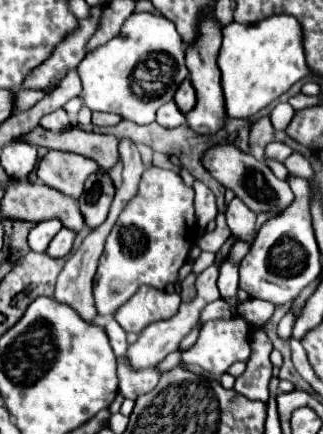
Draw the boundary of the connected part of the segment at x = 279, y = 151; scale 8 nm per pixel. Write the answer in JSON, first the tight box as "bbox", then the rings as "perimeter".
{"bbox":[265,142,291,162],"perimeter":[[[271,142],[267,148],[265,148],[265,158],[273,158],[273,160],[279,160],[283,162],[287,156],[291,156],[291,146],[287,146],[285,142]]]}

